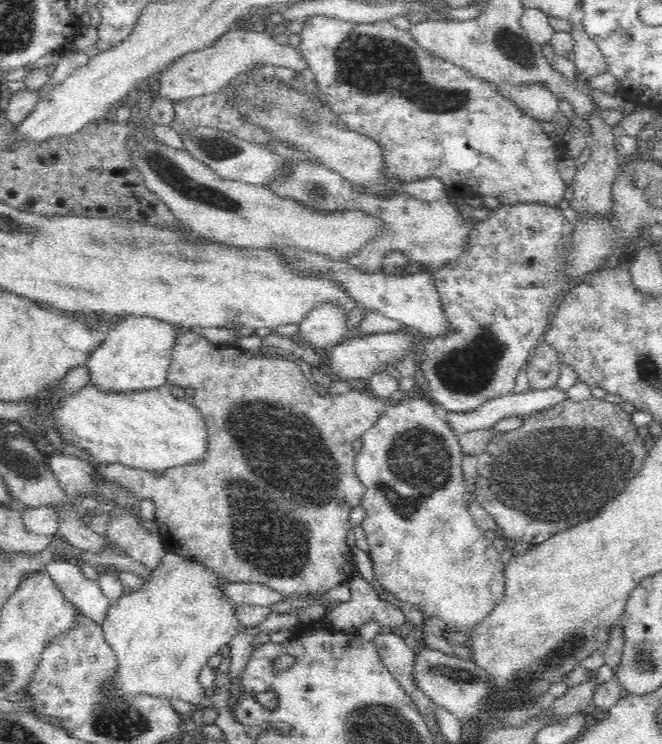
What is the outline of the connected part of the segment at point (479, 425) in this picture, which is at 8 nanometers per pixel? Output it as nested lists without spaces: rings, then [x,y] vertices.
[[[555,387],[544,391],[508,394],[482,404],[477,410],[466,413],[442,412],[442,417],[456,435],[462,436],[472,430],[492,428],[500,420],[510,416],[524,419],[529,415],[542,413],[567,399],[567,392]]]

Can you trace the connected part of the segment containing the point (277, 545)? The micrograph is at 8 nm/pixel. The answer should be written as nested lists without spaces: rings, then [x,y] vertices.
[[[186,329],[176,332],[176,338],[167,385],[176,385],[183,389],[191,387],[195,390],[195,396],[190,402],[194,403],[200,410],[208,428],[208,452],[204,454],[204,460],[196,462],[196,464],[188,464],[188,466],[174,466],[162,474],[153,470],[148,472],[148,470],[140,470],[140,468],[130,468],[120,463],[104,463],[96,468],[95,474],[103,477],[106,481],[114,481],[114,483],[126,487],[136,496],[138,503],[147,499],[152,500],[155,504],[154,521],[157,524],[158,534],[161,536],[166,552],[195,558],[216,573],[219,578],[224,578],[230,582],[258,582],[280,592],[285,597],[302,595],[303,593],[320,595],[332,590],[334,586],[338,586],[342,582],[349,582],[355,570],[355,558],[351,546],[346,543],[346,534],[348,534],[348,530],[353,528],[348,518],[348,512],[362,502],[364,492],[366,492],[366,487],[362,485],[356,474],[355,458],[357,453],[352,447],[352,442],[358,440],[374,427],[391,401],[356,390],[352,390],[346,395],[326,394],[319,396],[302,373],[301,364],[297,361],[284,360],[284,358],[272,354],[260,354],[258,357],[254,351],[244,352],[238,347],[233,348],[224,344],[215,345],[204,335],[200,335],[196,331],[186,331]]]

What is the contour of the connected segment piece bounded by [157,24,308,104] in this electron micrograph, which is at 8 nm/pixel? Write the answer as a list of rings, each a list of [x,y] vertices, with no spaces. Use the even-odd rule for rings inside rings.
[[[244,24],[226,31],[212,46],[183,54],[166,68],[160,79],[158,97],[166,97],[172,101],[183,101],[187,98],[204,96],[218,92],[236,80],[243,73],[260,66],[290,68],[307,73],[308,63],[298,50],[291,45],[282,45],[274,41],[270,32],[256,32],[246,29]]]

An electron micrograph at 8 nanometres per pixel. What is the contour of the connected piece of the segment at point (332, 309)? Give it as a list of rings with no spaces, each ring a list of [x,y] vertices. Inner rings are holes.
[[[322,302],[299,322],[298,332],[293,338],[324,352],[325,347],[338,345],[353,334],[346,325],[348,315],[339,304]]]

